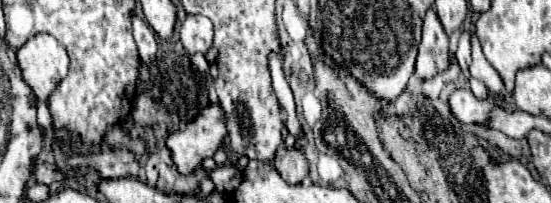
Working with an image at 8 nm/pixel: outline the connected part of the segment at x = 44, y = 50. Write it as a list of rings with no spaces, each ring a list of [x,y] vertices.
[[[36,34],[18,50],[24,82],[40,100],[46,100],[68,72],[66,48],[50,34]]]

